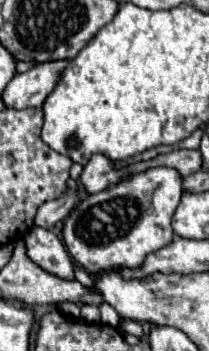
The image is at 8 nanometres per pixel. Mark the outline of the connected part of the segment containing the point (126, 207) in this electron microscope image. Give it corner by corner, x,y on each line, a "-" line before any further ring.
150,168
110,186
98,194
86,194
66,216
62,238
68,254
90,274
140,266
144,258
172,242
172,216
180,202
182,178
172,168

